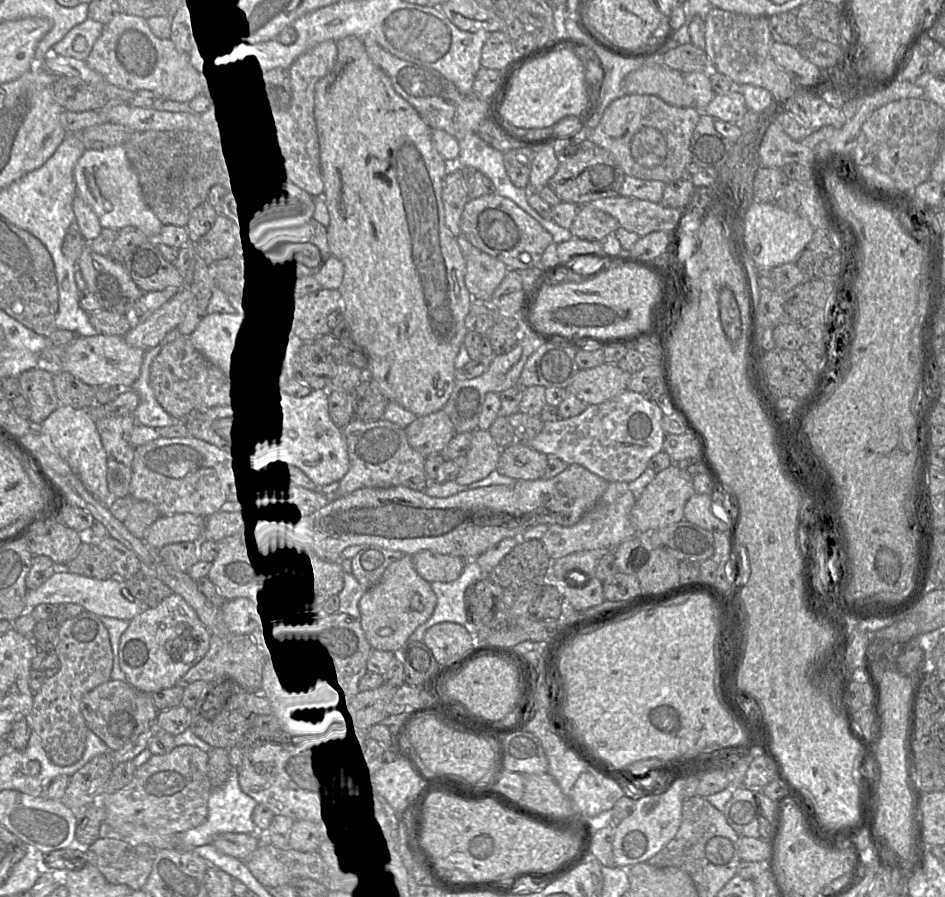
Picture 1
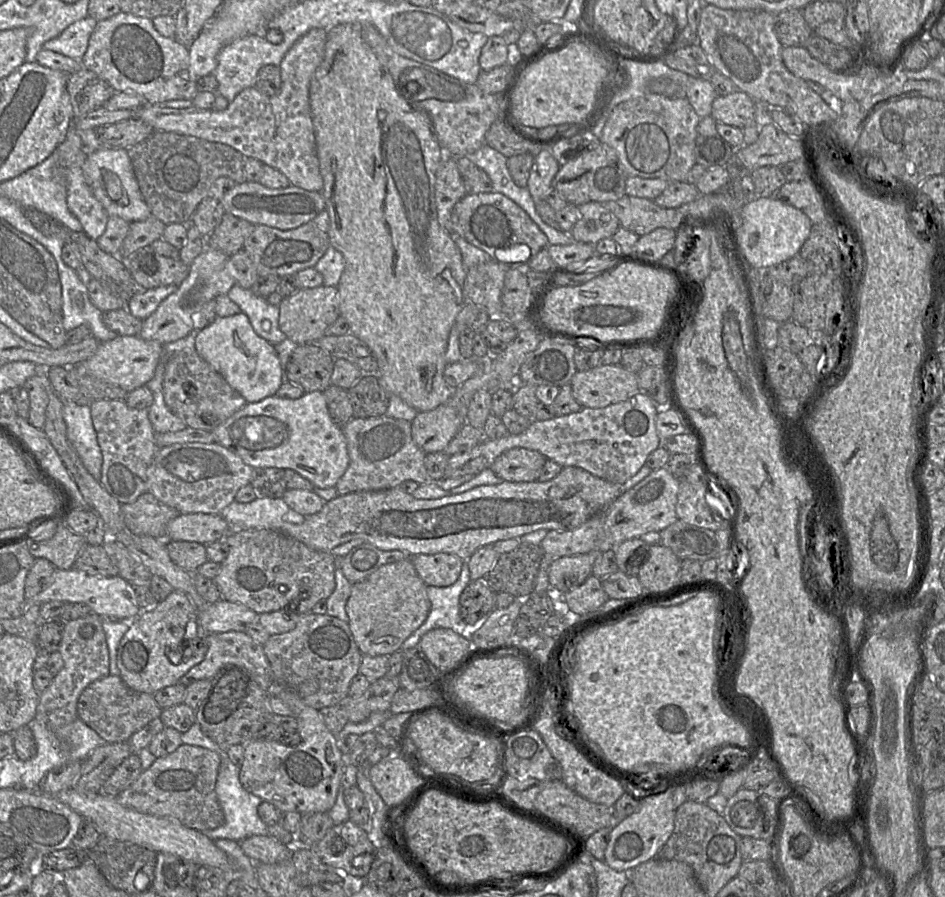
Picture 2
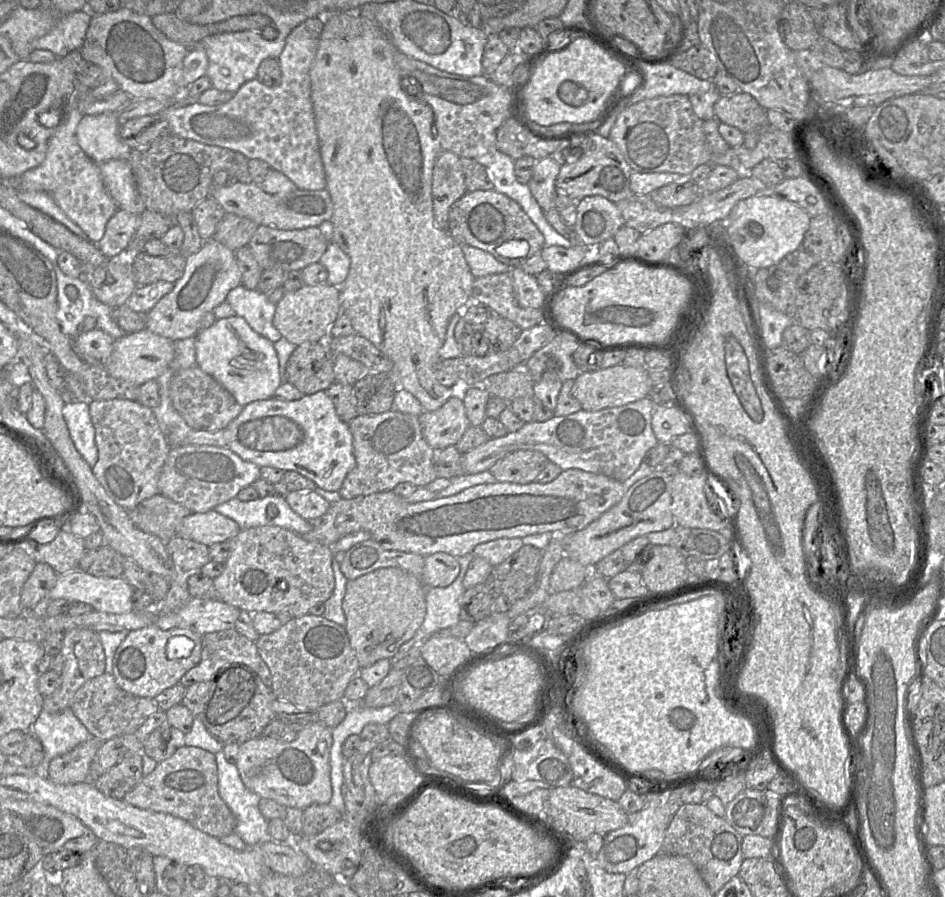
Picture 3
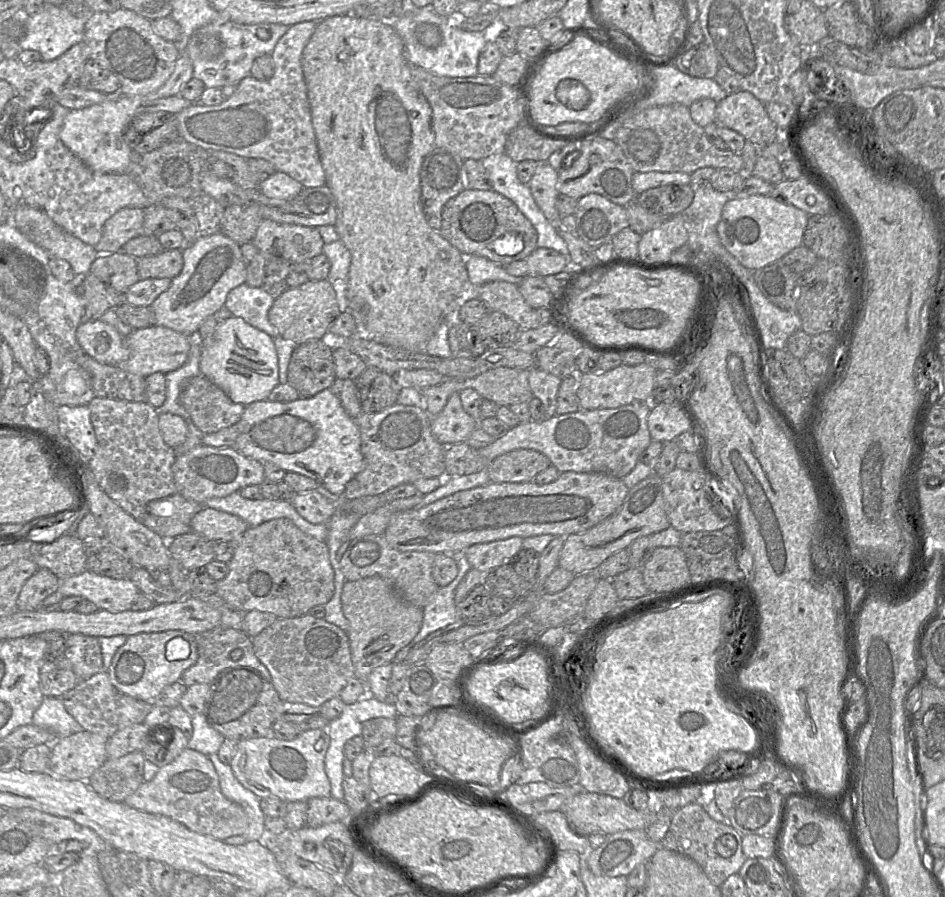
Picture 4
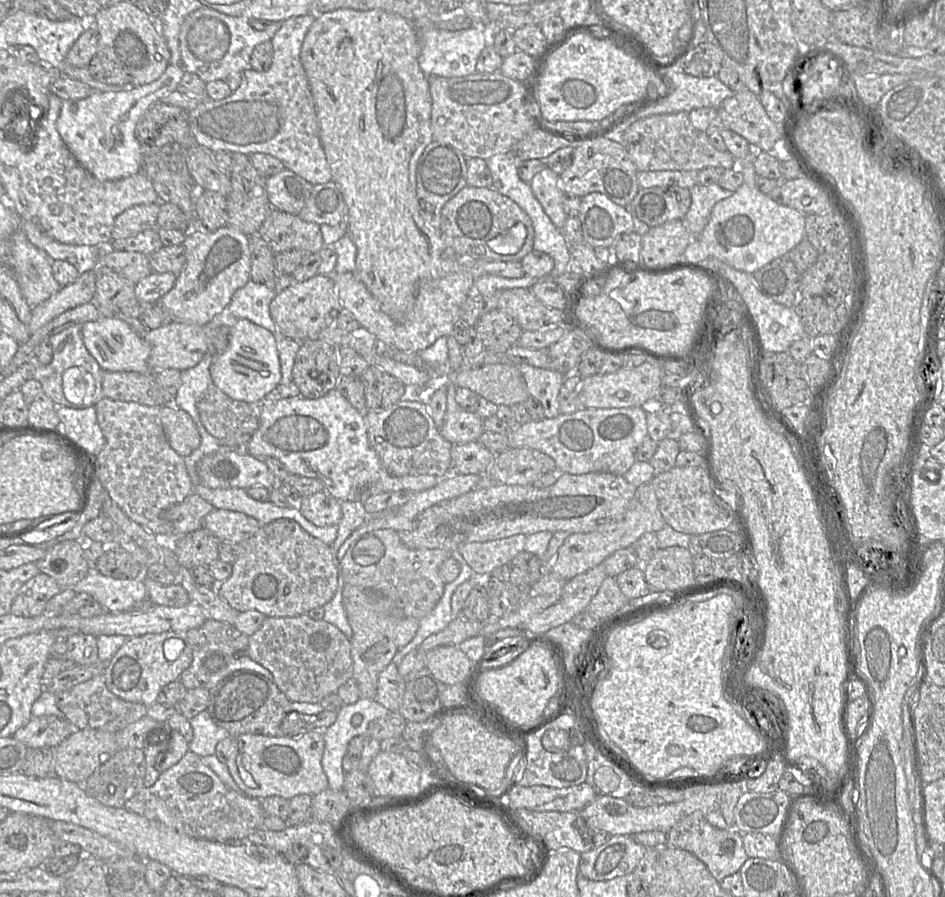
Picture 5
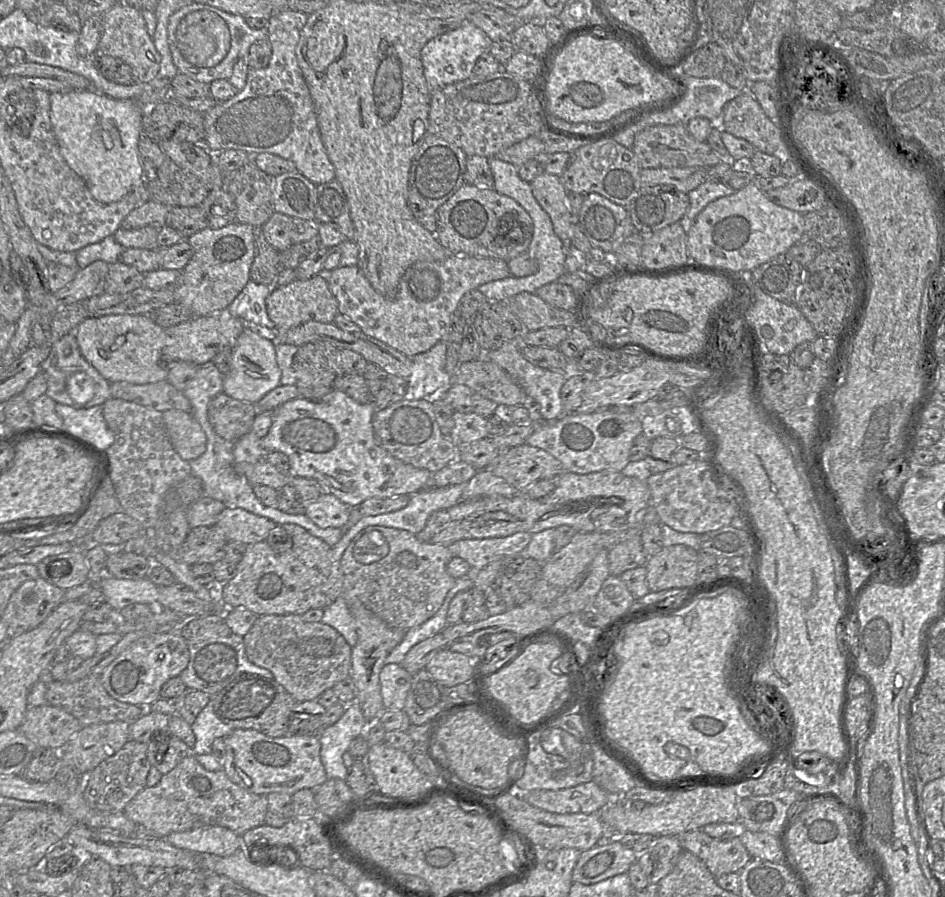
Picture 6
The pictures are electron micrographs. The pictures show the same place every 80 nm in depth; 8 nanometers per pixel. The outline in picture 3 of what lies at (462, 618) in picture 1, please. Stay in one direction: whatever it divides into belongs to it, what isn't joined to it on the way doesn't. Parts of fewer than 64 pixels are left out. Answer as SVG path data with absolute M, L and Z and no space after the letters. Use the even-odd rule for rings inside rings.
M472 553L456 557L460 564L460 572L451 585L445 588L427 588L425 619L416 634L400 646L397 652L398 657L403 658L414 645L424 642L431 635L453 627L459 622L459 598L465 591L463 579L474 557Z

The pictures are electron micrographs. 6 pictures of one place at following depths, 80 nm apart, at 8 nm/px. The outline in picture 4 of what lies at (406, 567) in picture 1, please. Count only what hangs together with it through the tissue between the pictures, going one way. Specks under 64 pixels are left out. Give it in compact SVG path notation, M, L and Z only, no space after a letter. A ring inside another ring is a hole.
M380 576L346 581L341 594L342 611L349 622L347 636L350 643L354 677L365 681L377 667L392 663L396 653L408 645L419 632L423 611L404 600L392 584Z

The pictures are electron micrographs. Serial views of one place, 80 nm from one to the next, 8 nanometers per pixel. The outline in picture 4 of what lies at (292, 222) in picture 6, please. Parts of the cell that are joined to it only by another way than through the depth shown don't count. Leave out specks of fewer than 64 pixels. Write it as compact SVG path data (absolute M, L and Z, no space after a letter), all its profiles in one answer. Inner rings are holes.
M263 220L251 240L267 262L310 262L322 253L324 242L315 227Z

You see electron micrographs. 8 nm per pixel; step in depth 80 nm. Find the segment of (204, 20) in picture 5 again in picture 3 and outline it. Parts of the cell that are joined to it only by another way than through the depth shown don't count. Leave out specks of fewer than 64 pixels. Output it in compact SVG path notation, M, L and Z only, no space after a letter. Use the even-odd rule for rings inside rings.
M283 25L283 32L279 32L278 37L272 41L264 39L261 32L259 30L223 32L208 36L199 42L198 45L201 45L207 54L208 68L205 76L210 78L212 88L235 93L245 82L256 78L257 70L264 59L279 58L290 34L286 25Z

